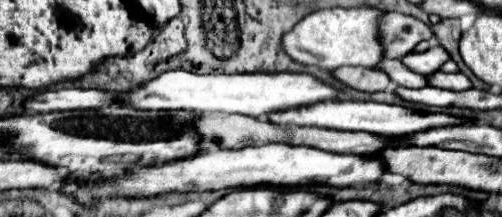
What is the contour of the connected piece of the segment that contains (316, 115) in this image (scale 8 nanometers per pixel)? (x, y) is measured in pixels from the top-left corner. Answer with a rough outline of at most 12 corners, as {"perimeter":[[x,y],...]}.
{"perimeter":[[319,102],[273,124],[409,136],[467,118],[381,102]]}

